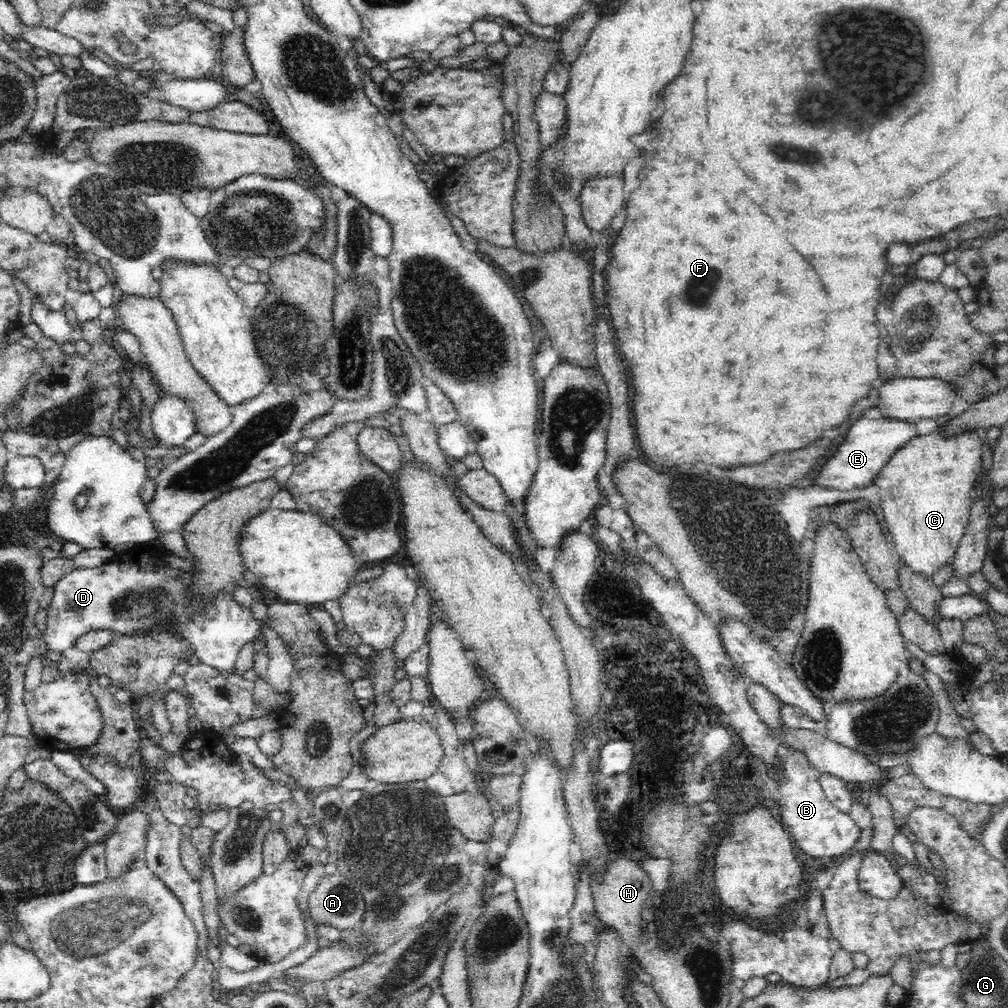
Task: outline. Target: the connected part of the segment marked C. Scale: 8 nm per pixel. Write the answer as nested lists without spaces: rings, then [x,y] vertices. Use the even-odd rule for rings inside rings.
[[[945,415],[936,419],[938,427],[928,434],[916,433],[898,450],[891,454],[890,460],[879,470],[875,478],[878,495],[888,531],[893,536],[890,542],[894,554],[904,560],[916,573],[932,577],[945,564],[952,562],[958,549],[960,539],[966,532],[972,508],[973,490],[976,478],[982,468],[982,438],[974,427],[966,427],[952,434],[946,434],[944,428],[953,419]]]

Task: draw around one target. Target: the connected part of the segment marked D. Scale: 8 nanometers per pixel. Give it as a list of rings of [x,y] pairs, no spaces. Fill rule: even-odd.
[[[139,543],[136,546],[133,546],[132,552],[127,551],[126,553],[116,554],[110,562],[103,563],[102,566],[96,567],[79,567],[77,570],[66,574],[64,578],[61,578],[58,581],[58,584],[54,586],[54,593],[51,599],[51,603],[47,608],[47,623],[44,630],[44,642],[46,642],[46,650],[65,653],[65,651],[74,644],[75,640],[78,640],[82,634],[86,632],[96,631],[96,630],[110,630],[119,636],[139,636],[139,635],[148,635],[153,634],[156,630],[168,630],[174,635],[178,641],[183,642],[183,644],[188,645],[188,648],[191,652],[191,658],[198,662],[203,662],[204,664],[213,666],[222,672],[229,672],[230,674],[236,674],[236,657],[240,648],[246,646],[248,642],[255,643],[257,640],[261,639],[262,629],[265,627],[265,623],[256,620],[254,618],[254,612],[250,609],[250,606],[241,606],[236,601],[236,598],[222,589],[211,597],[194,597],[192,592],[192,586],[194,585],[194,573],[190,573],[191,569],[182,569],[181,567],[170,566],[165,563],[166,556],[170,556],[170,552],[166,548],[152,548],[148,543]]]

